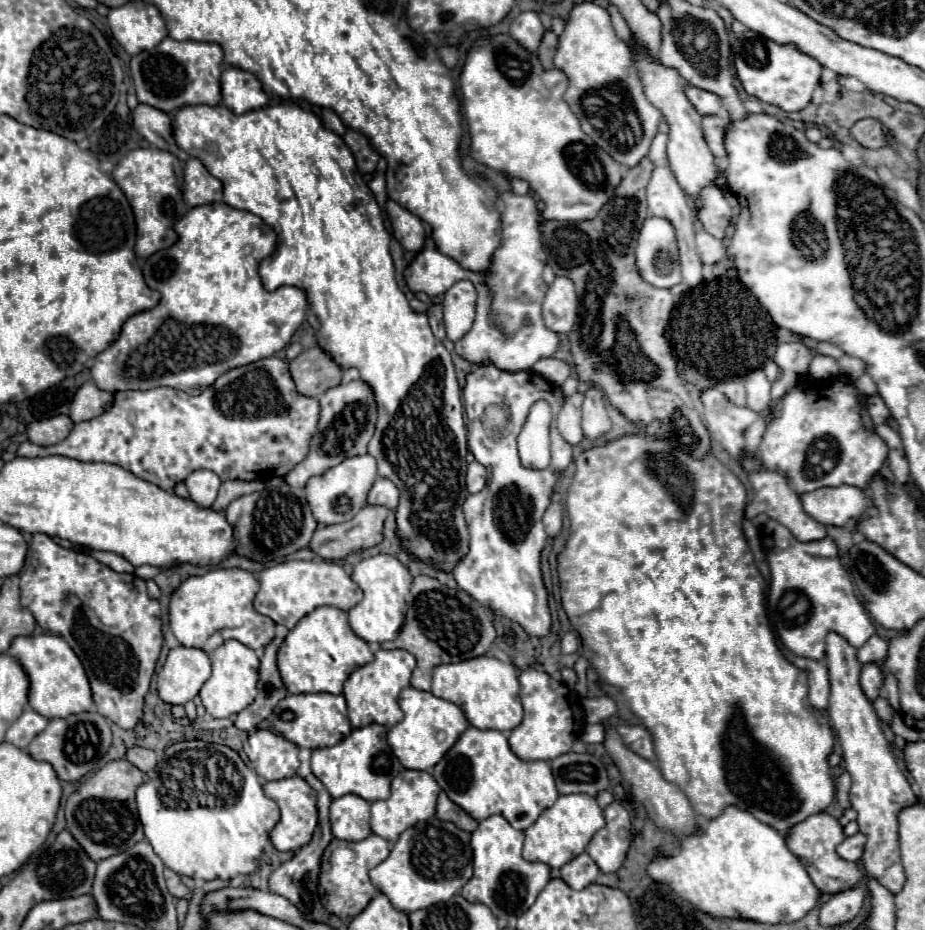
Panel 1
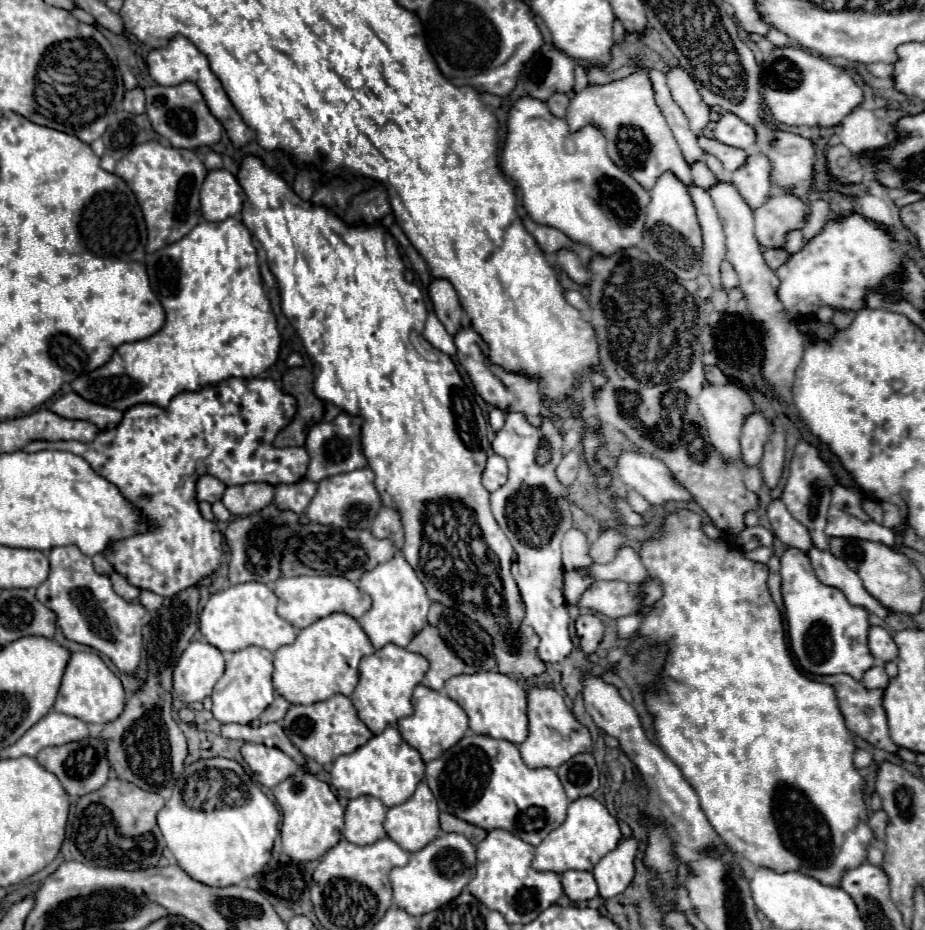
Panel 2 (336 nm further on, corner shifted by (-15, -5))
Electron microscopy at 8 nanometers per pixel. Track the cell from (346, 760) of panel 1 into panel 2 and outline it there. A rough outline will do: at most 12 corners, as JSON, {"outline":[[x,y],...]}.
{"outline":[[394,726],[332,768],[338,796],[406,802],[424,760]]}

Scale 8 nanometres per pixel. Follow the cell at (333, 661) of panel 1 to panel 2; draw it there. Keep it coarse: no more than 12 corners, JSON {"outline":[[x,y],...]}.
{"outline":[[330,614],[274,652],[290,704],[350,696],[374,646]]}

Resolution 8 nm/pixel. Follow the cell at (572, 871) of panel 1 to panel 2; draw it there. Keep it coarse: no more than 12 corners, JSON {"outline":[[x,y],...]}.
{"outline":[[564,872],[562,888],[572,902],[598,894],[592,872]]}

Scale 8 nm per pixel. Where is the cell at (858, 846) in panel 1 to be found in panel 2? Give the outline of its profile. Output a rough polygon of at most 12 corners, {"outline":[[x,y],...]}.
{"outline":[[872,812],[870,828],[876,838],[884,840],[886,812]]}

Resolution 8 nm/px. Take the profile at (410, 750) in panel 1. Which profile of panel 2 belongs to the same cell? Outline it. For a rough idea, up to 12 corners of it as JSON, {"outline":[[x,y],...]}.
{"outline":[[422,684],[400,736],[436,760],[468,732],[466,712]]}

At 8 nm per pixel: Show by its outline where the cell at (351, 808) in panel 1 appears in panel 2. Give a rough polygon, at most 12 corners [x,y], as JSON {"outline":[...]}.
{"outline":[[374,796],[346,806],[344,838],[374,844],[384,838],[388,808]]}

